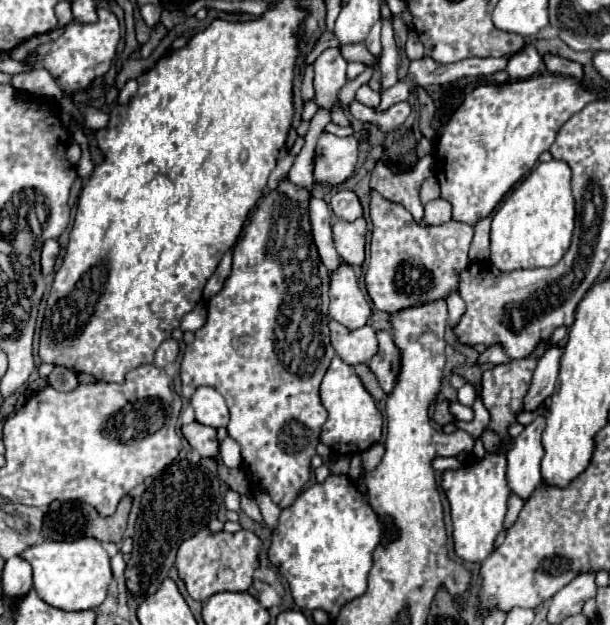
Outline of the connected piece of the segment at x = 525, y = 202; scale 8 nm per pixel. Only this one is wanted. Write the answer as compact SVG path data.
M563 160L539 162L493 216L491 262L503 272L555 266L569 250L573 224L575 200L571 194L571 168Z

